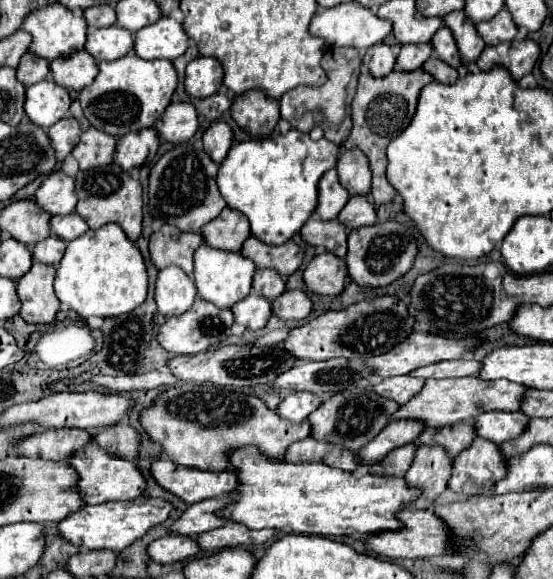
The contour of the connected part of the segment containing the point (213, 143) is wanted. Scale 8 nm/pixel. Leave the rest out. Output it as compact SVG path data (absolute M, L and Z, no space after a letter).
M223 120L213 122L203 134L203 148L217 164L221 164L225 160L225 156L231 148L231 142L233 142L233 130Z

